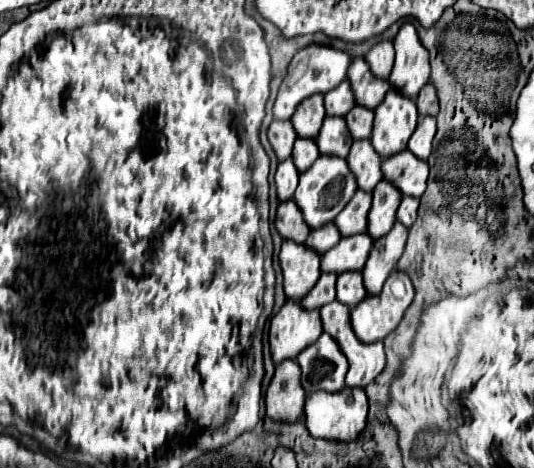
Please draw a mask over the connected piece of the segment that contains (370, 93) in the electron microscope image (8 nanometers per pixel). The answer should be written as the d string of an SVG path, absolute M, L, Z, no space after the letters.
M357 57L351 61L349 71L347 71L347 79L349 79L349 85L353 87L355 105L361 105L361 107L375 109L377 103L381 103L381 99L389 91L387 81L381 81L377 77L373 79L363 57Z

